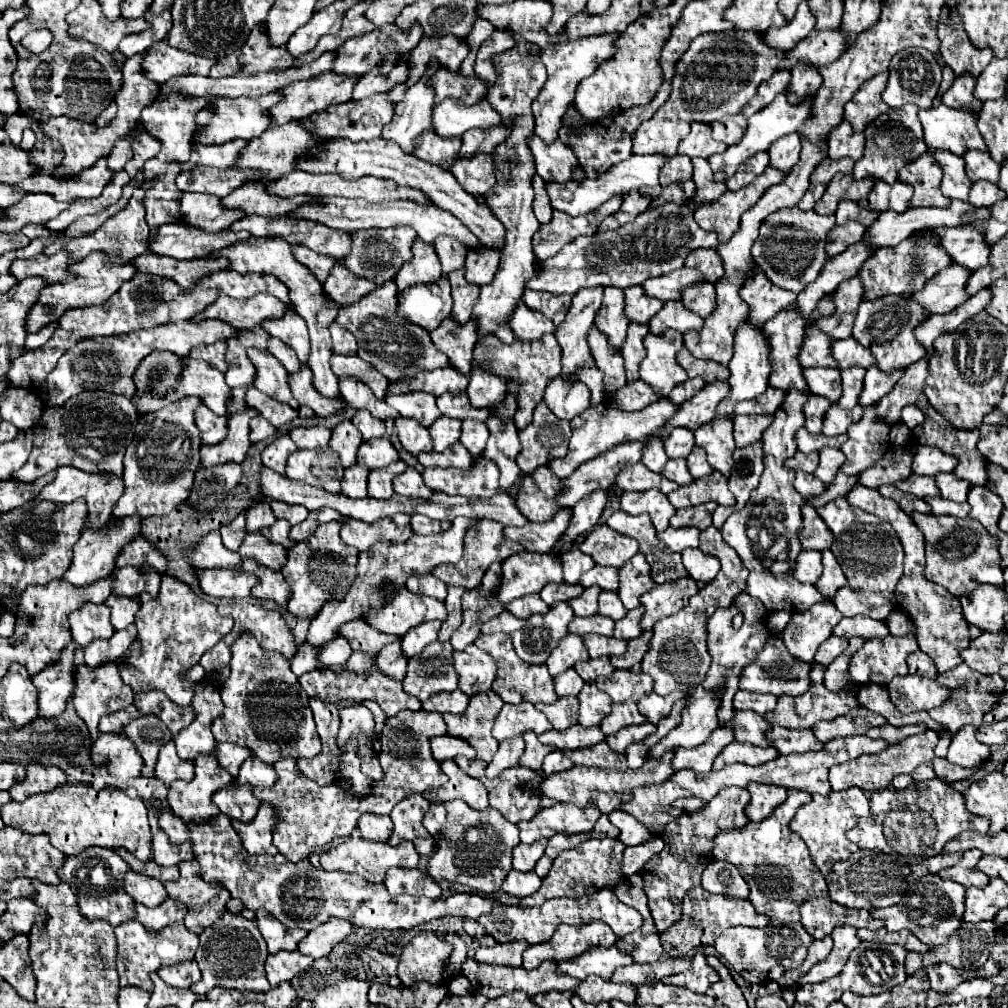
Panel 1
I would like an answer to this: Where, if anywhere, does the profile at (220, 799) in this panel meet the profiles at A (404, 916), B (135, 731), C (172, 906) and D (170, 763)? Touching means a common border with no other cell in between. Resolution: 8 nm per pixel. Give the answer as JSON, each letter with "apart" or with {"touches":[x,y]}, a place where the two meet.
{"A":{"touches":[226,815]},"B":"apart","C":"apart","D":"apart"}

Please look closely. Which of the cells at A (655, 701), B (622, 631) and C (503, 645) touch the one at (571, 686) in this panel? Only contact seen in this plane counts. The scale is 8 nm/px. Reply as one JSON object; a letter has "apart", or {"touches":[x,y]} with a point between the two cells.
{"A":"apart","B":"apart","C":{"touches":[554,687]}}

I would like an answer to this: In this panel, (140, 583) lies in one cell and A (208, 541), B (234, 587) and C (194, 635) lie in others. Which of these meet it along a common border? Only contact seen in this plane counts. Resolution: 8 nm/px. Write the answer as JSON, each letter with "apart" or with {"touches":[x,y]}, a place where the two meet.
{"A":"apart","B":"apart","C":{"touches":[158,591]}}

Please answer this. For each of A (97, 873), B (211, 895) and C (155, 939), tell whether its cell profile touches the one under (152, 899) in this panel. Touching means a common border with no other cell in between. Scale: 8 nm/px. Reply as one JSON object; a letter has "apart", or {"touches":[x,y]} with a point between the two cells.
{"A":{"touches":[125,890]},"B":{"touches":[165,889]},"C":"apart"}

